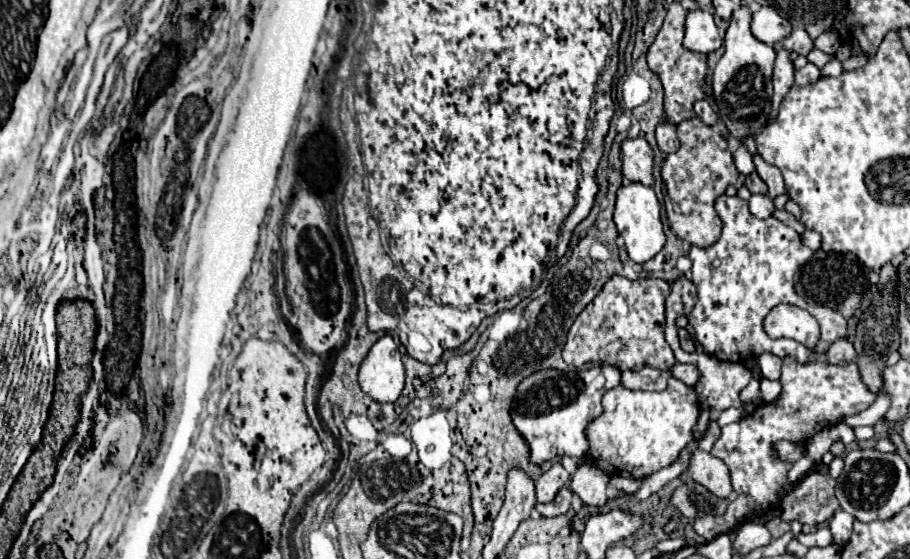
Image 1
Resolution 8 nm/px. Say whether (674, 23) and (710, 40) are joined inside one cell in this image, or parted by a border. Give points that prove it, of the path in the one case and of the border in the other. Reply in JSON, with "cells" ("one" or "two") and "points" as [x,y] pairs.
{"cells":"two","points":[[689,12],[688,16],[686,17],[685,32],[683,34],[684,47],[686,47],[686,49],[690,49],[690,51],[707,54]]}

